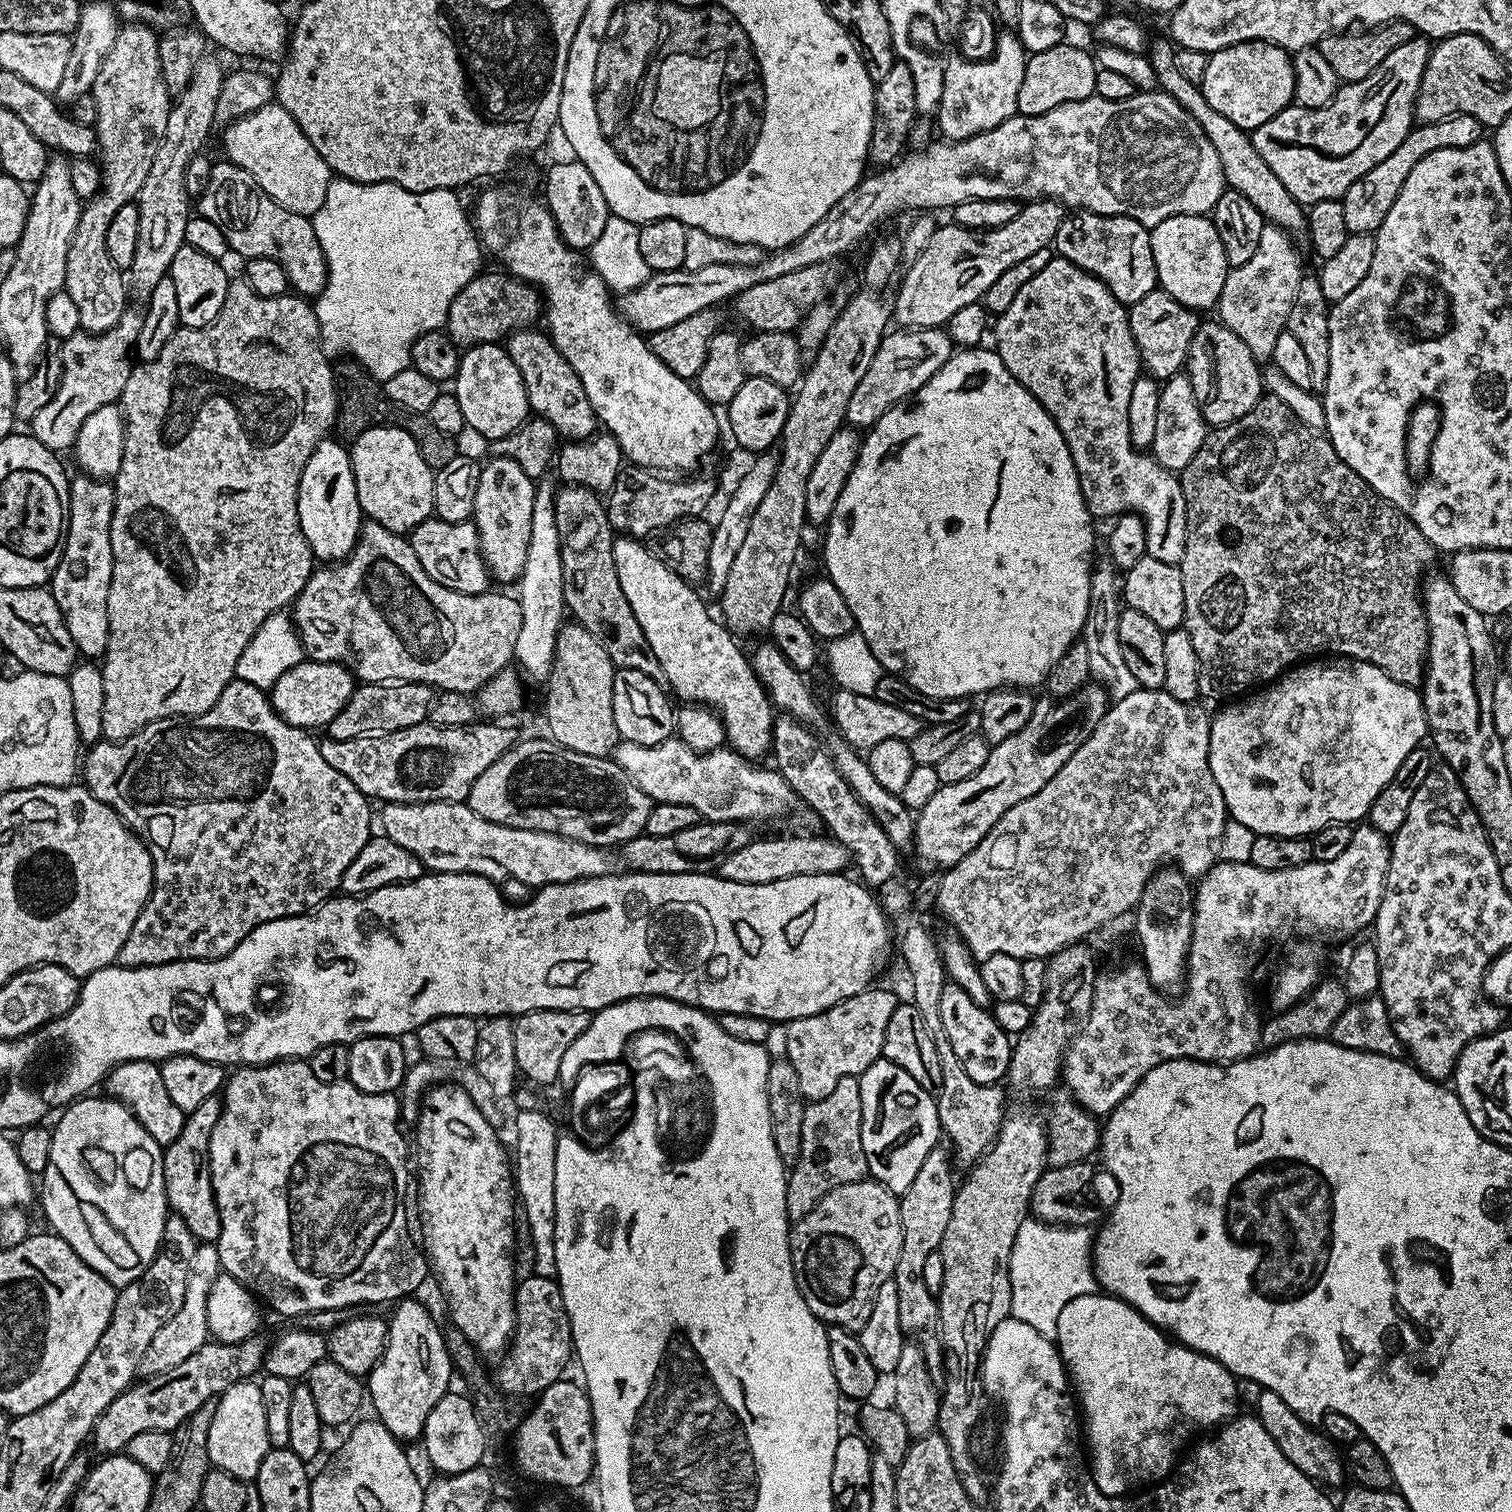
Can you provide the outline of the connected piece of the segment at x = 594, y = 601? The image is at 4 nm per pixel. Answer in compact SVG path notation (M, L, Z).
M564 486L556 494L556 514L558 538L561 542L562 578L564 586L564 606L571 619L581 624L610 654L617 669L642 670L655 680L664 680L664 671L622 594L618 583L618 570L614 566L614 529L608 521L605 501L589 488Z

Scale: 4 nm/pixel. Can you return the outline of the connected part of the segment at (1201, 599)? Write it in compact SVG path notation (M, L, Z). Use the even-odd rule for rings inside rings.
M1270 395L1261 396L1250 410L1229 424L1213 427L1202 442L1202 450L1190 458L1190 466L1179 473L1182 494L1186 498L1186 554L1182 554L1178 565L1182 574L1182 590L1186 593L1186 614L1183 627L1194 642L1194 654L1198 654L1200 677L1198 686L1200 696L1208 700L1228 702L1233 698L1243 697L1301 663L1305 658L1316 658L1320 652L1336 652L1337 657L1349 660L1365 660L1378 666L1394 682L1399 684L1419 685L1428 667L1428 623L1424 613L1422 599L1422 581L1428 567L1432 564L1434 549L1424 537L1422 530L1400 509L1395 508L1386 498L1382 498L1372 489L1334 450L1327 435L1307 428L1304 423L1278 398Z

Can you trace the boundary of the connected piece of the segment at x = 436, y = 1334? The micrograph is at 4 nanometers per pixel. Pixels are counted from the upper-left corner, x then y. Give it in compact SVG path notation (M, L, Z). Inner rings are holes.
M405 1298L393 1308L396 1309L388 1320L388 1341L384 1347L384 1353L374 1366L374 1370L366 1377L366 1396L370 1404L372 1400L372 1408L376 1411L373 1412L375 1419L384 1424L386 1430L390 1430L390 1434L394 1434L401 1442L409 1442L408 1440L416 1442L421 1439L430 1410L437 1405L445 1392L449 1391L451 1384L448 1383L454 1380L454 1369L444 1345L441 1325L436 1325L436 1320L428 1313L427 1306L419 1304L416 1298Z

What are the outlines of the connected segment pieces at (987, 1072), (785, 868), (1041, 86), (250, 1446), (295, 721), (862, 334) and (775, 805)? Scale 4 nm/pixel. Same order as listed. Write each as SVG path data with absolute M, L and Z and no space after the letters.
M951 982L945 983L942 990L942 1027L946 1029L946 1038L950 1038L950 1046L954 1046L954 1054L958 1054L958 1062L962 1062L962 1070L966 1070L966 1074L970 1074L974 1082L999 1085L1000 1079L1003 1081L1007 1077L1014 1047L1013 1041L1008 1033L1002 1030L1002 1026L998 1026L988 1008L978 1006L978 1002L974 1002L974 998L966 994L966 990Z
M827 834L821 836L768 836L765 840L754 838L742 850L730 854L728 860L720 863L718 872L725 880L730 882L742 882L750 886L758 886L766 882L782 882L782 878L794 878L795 876L805 876L806 874L834 874L843 873L844 868L850 864L850 855L846 846L842 846Z
M1062 42L1058 46L1050 46L1050 50L1034 52L1028 56L1026 74L1022 74L1022 87L1018 90L1016 111L1019 115L1046 114L1046 110L1054 110L1054 106L1078 102L1096 95L1098 65L1093 53L1068 43Z
M255 1379L232 1384L216 1400L214 1422L210 1422L208 1462L211 1467L226 1470L239 1480L255 1481L258 1466L269 1450L266 1430L266 1406L262 1402L262 1390Z
M305 659L296 664L270 689L272 709L277 712L290 726L313 730L323 724L331 725L336 715L348 705L354 691L354 676L343 663L330 661L314 661Z
M864 291L868 292L858 293L844 309L839 309L830 334L811 357L812 365L809 368L807 365L788 405L786 426L778 441L780 461L774 482L770 482L766 498L762 498L758 510L754 510L754 518L750 518L750 530L730 565L726 586L718 597L719 615L728 631L737 637L767 633L772 627L774 614L785 607L784 595L792 580L792 567L796 564L800 539L806 527L806 482L822 450L845 423L846 406L854 395L854 386L862 382L889 327L889 301L884 301L876 293L879 291Z
M679 738L664 740L654 746L638 746L638 742L621 740L616 746L614 759L656 804L690 806L705 820L776 820L798 804L795 790L775 767L759 768L759 763L728 746L718 747L712 752L695 752L690 750L686 740Z

